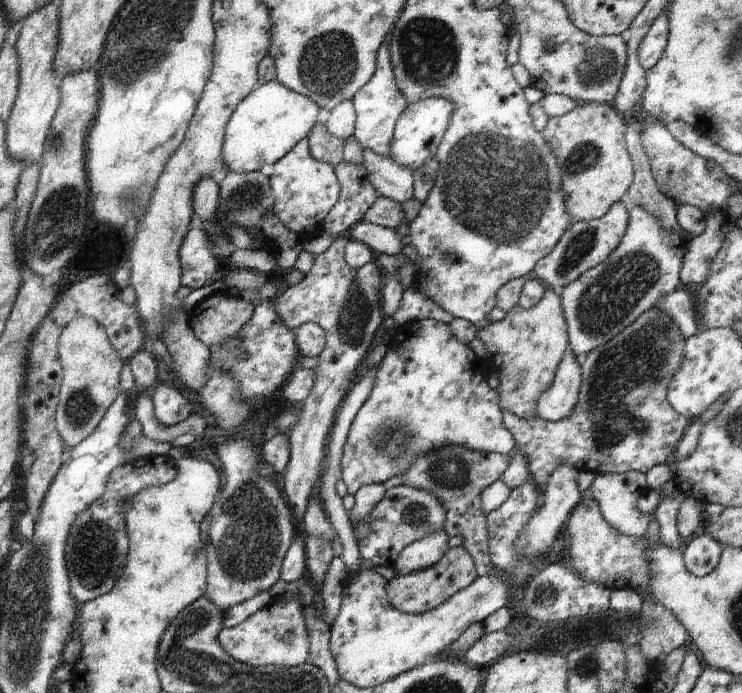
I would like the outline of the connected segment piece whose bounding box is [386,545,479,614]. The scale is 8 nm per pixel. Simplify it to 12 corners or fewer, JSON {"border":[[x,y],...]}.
{"border":[[462,545],[387,581],[392,608],[424,614],[479,576]]}

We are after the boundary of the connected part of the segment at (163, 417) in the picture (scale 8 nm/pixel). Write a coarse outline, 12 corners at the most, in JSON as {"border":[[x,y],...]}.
{"border":[[158,382],[150,393],[154,416],[166,428],[194,413],[194,402]]}

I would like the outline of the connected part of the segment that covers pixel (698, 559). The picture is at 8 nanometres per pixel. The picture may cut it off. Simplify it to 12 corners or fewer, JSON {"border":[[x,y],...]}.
{"border":[[699,531],[681,551],[688,572],[702,578],[718,566],[723,546]]}

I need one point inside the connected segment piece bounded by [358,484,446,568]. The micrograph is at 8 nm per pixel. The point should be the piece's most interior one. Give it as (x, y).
(405, 514)

